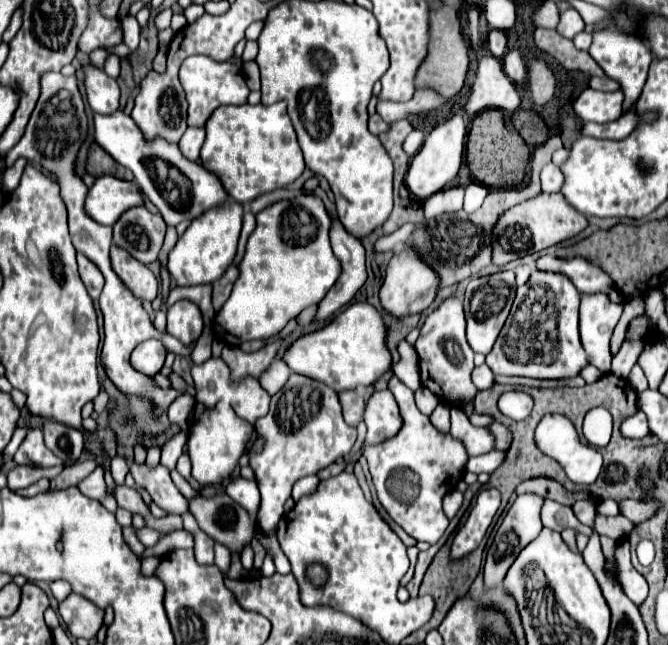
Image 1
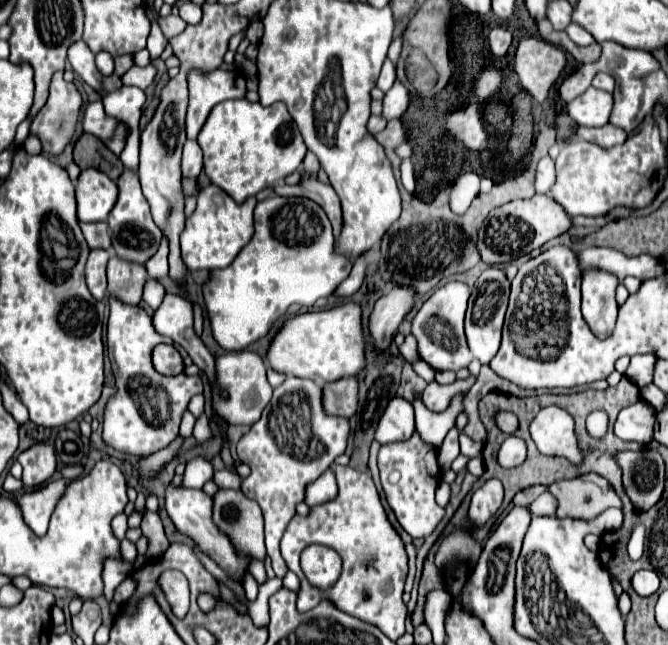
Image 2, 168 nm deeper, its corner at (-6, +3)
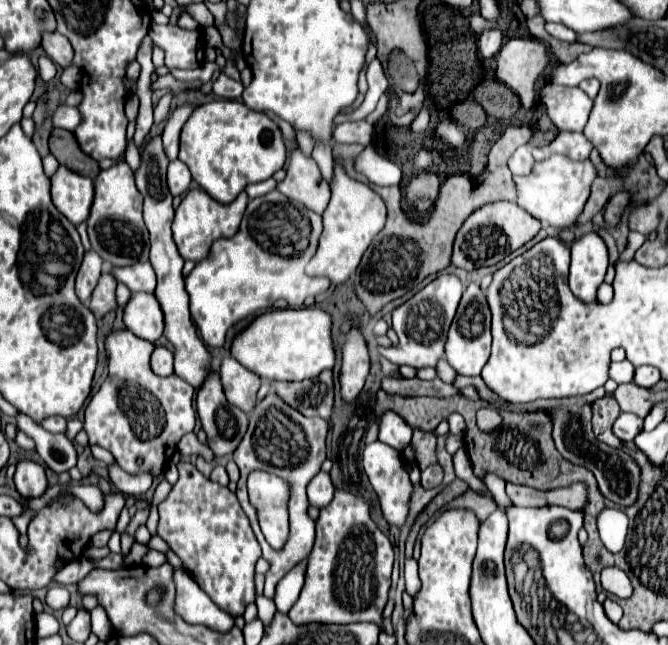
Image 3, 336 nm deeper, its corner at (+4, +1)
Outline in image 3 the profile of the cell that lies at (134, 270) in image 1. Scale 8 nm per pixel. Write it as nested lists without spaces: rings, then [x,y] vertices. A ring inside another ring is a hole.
[[[102,274],[98,280],[98,286],[92,292],[92,300],[90,300],[90,310],[96,316],[96,320],[100,320],[104,314],[108,314],[110,310],[116,308],[116,280],[110,274]]]

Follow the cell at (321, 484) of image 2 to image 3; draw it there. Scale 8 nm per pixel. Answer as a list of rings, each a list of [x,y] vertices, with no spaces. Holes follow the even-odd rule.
[[[320,472],[314,476],[314,480],[308,484],[308,500],[316,508],[326,508],[332,502],[334,486],[330,482],[330,474]]]

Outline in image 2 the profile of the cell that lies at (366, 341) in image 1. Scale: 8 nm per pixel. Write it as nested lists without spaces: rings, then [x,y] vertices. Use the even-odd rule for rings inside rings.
[[[346,302],[332,310],[300,314],[284,322],[268,350],[270,366],[286,376],[308,378],[324,386],[338,378],[358,376],[366,368],[366,340],[362,330],[362,308]]]

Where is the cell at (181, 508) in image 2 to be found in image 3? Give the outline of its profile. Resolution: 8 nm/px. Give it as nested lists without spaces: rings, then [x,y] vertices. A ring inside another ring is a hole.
[[[180,461],[177,464],[178,482],[172,486],[172,492],[164,502],[158,504],[160,522],[158,522],[158,536],[170,546],[170,550],[182,560],[186,572],[194,578],[194,582],[210,596],[210,600],[228,612],[230,616],[242,616],[246,606],[254,602],[256,588],[254,588],[254,564],[262,556],[260,544],[250,528],[236,494],[230,492],[226,486],[212,482],[210,478],[202,476],[196,466]]]

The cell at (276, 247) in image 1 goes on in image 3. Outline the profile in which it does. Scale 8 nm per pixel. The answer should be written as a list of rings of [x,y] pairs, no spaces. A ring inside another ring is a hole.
[[[278,190],[248,202],[240,230],[232,238],[214,240],[210,256],[186,276],[190,314],[208,346],[222,346],[226,332],[240,320],[272,308],[278,298],[302,308],[308,296],[326,292],[326,278],[310,278],[304,266],[314,256],[322,232],[322,216],[286,198]]]

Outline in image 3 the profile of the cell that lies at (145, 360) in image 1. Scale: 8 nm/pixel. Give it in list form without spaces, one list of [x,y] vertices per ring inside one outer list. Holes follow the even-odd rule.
[[[158,346],[152,354],[152,370],[158,376],[172,376],[174,368],[172,368],[172,352],[168,348]]]

